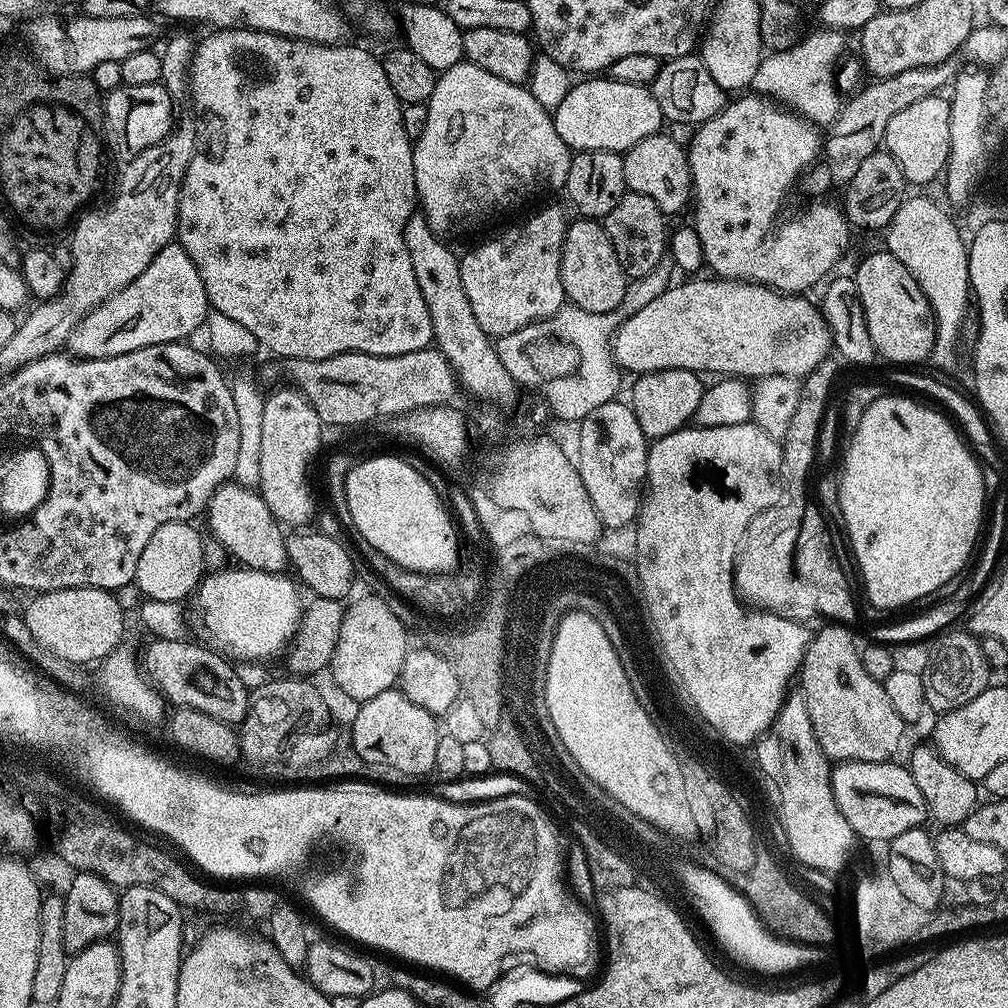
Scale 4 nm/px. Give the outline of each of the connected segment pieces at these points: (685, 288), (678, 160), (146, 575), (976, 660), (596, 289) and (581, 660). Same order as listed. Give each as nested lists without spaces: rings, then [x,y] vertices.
[[[688,278],[685,284],[673,283],[664,293],[659,294],[654,302],[648,303],[642,310],[638,310],[632,317],[626,317],[617,329],[616,335],[612,339],[612,357],[617,365],[625,373],[643,374],[645,372],[661,372],[662,370],[678,370],[685,368],[697,374],[704,372],[720,372],[724,378],[759,378],[762,376],[795,376],[803,378],[813,372],[816,367],[826,359],[829,359],[833,351],[832,336],[828,332],[828,327],[824,321],[824,315],[820,313],[819,307],[812,304],[804,294],[789,294],[777,292],[774,288],[767,288],[765,284],[750,284],[747,282],[737,282],[723,278],[711,278],[712,280],[696,280],[700,278]]]
[[[657,134],[650,138],[642,138],[642,142],[628,149],[623,153],[623,157],[629,192],[654,198],[654,202],[658,202],[658,206],[666,214],[680,212],[687,204],[689,207],[694,189],[685,145],[672,141],[668,134]]]
[[[179,520],[166,522],[166,526],[158,526],[154,530],[150,542],[142,549],[138,557],[135,587],[140,587],[141,597],[158,602],[184,602],[191,597],[200,586],[206,575],[204,568],[204,540],[200,537],[197,525]]]
[[[945,630],[929,639],[919,641],[916,657],[910,661],[911,667],[920,673],[922,682],[926,686],[928,703],[933,709],[951,710],[978,698],[982,690],[990,687],[992,668],[982,652],[980,640],[967,630],[954,632]]]
[[[596,218],[573,219],[568,225],[562,246],[562,286],[567,303],[582,310],[606,314],[619,307],[629,281],[630,277],[622,270],[622,262],[618,262],[618,254],[614,254],[614,242],[610,242],[603,223]]]
[[[565,611],[561,615],[556,632],[552,635],[552,649],[549,651],[548,669],[545,672],[545,698],[550,722],[558,730],[558,738],[570,750],[574,762],[606,794],[610,794],[626,810],[637,815],[661,833],[684,840],[697,835],[694,818],[690,818],[690,806],[686,806],[684,773],[681,761],[676,760],[669,741],[664,741],[665,733],[646,714],[642,703],[638,702],[626,671],[623,670],[618,654],[611,645],[603,623],[595,615],[580,611]]]

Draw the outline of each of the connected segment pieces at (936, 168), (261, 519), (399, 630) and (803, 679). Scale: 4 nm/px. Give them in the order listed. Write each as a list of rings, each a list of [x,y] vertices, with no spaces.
[[[937,94],[922,98],[918,102],[914,102],[914,106],[906,106],[906,110],[898,110],[898,114],[894,114],[894,118],[890,118],[890,122],[886,122],[883,147],[892,155],[894,162],[898,162],[898,166],[902,166],[902,174],[909,185],[928,184],[931,180],[939,181],[947,166],[947,158],[950,154],[951,106],[949,101],[945,97],[943,100],[942,97],[943,95]]]
[[[235,482],[222,484],[208,504],[207,516],[213,538],[232,554],[237,565],[263,572],[284,572],[289,567],[285,529],[259,491],[243,488]]]
[[[364,596],[351,605],[347,605],[342,622],[342,630],[338,638],[338,646],[332,655],[330,673],[336,679],[336,684],[355,702],[363,702],[382,694],[387,688],[393,687],[400,679],[402,662],[410,651],[408,644],[408,632],[404,624],[392,613],[392,608],[384,600],[376,596]]]
[[[837,622],[824,626],[813,635],[798,673],[798,690],[804,696],[806,710],[810,710],[818,746],[832,762],[891,761],[904,740],[905,722],[886,698],[883,683],[866,674],[861,649],[852,641],[852,628]]]

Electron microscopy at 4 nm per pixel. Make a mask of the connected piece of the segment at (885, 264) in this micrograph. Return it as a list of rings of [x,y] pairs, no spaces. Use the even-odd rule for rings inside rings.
[[[881,250],[870,253],[857,266],[854,279],[866,318],[866,330],[870,330],[870,342],[874,342],[877,357],[881,361],[884,359],[892,364],[902,364],[898,366],[910,366],[906,364],[916,364],[919,360],[927,361],[936,341],[936,319],[932,316],[932,307],[926,294],[922,294],[922,286],[914,282],[914,274],[910,274],[910,270],[906,270],[906,266],[902,266],[892,252]]]

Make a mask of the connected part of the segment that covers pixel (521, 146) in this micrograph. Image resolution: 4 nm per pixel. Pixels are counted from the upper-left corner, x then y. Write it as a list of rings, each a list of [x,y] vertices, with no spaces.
[[[461,62],[437,75],[434,94],[430,94],[426,103],[428,106],[426,130],[422,130],[422,134],[415,137],[412,157],[414,158],[414,182],[416,183],[418,204],[422,209],[422,215],[428,219],[434,231],[448,234],[452,224],[460,224],[463,220],[468,219],[476,220],[483,212],[492,212],[495,208],[508,208],[511,204],[522,203],[531,194],[532,188],[538,187],[539,184],[562,186],[566,182],[566,178],[570,174],[573,149],[568,148],[566,142],[562,142],[562,138],[558,138],[558,130],[552,121],[553,113],[543,108],[524,84],[506,82],[506,78],[498,78],[495,74],[490,74],[490,70],[482,70],[482,66]]]

